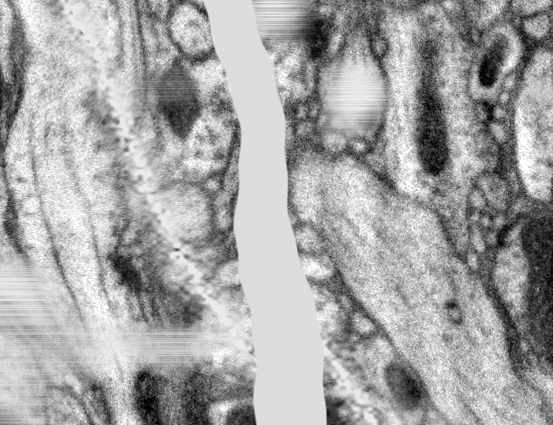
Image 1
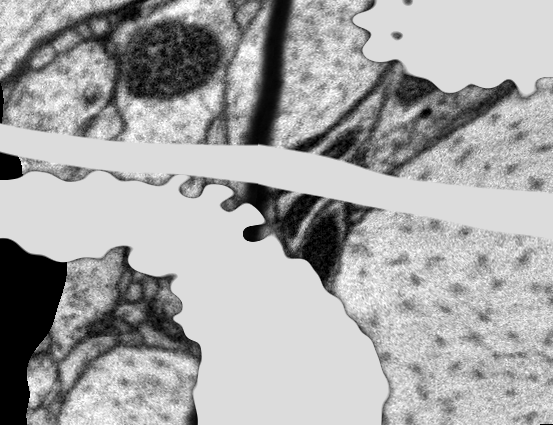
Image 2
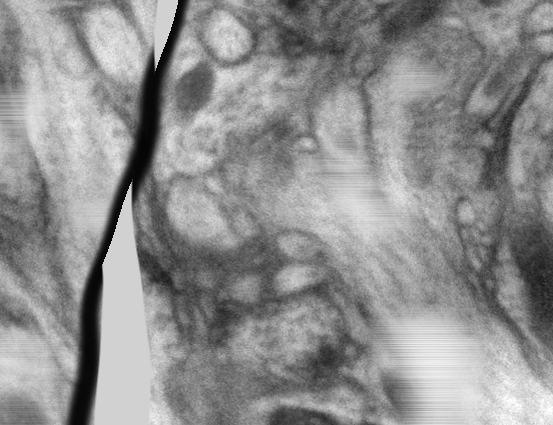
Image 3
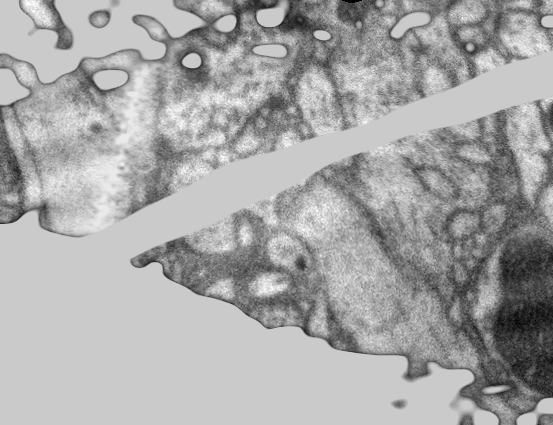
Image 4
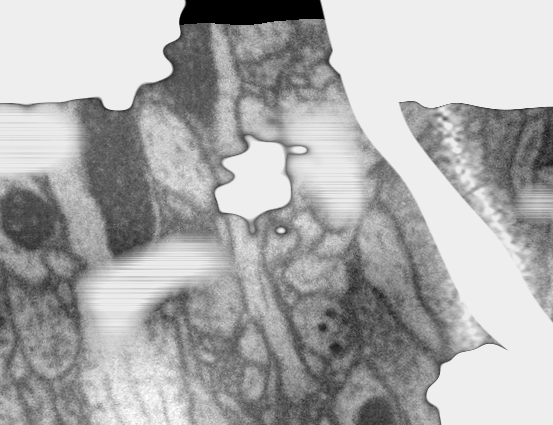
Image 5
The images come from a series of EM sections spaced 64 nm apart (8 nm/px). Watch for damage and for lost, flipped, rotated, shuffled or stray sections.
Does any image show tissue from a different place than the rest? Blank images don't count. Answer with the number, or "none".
2

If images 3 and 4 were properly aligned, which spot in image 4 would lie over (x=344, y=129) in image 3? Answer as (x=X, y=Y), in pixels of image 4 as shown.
(x=318, y=97)

